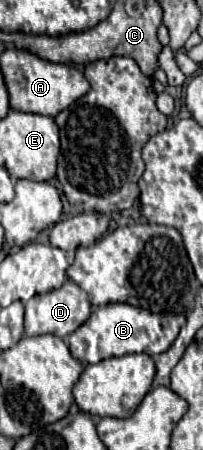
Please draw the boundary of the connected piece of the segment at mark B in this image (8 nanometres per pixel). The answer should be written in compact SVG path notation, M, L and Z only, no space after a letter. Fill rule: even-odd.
M114 303L114 305L96 307L92 315L72 335L68 335L66 341L70 353L82 365L98 363L100 359L108 359L108 357L122 357L128 353L158 355L172 345L184 323L186 323L186 315L178 315L178 313L152 315L150 311L140 311L138 307L128 307L126 303Z

